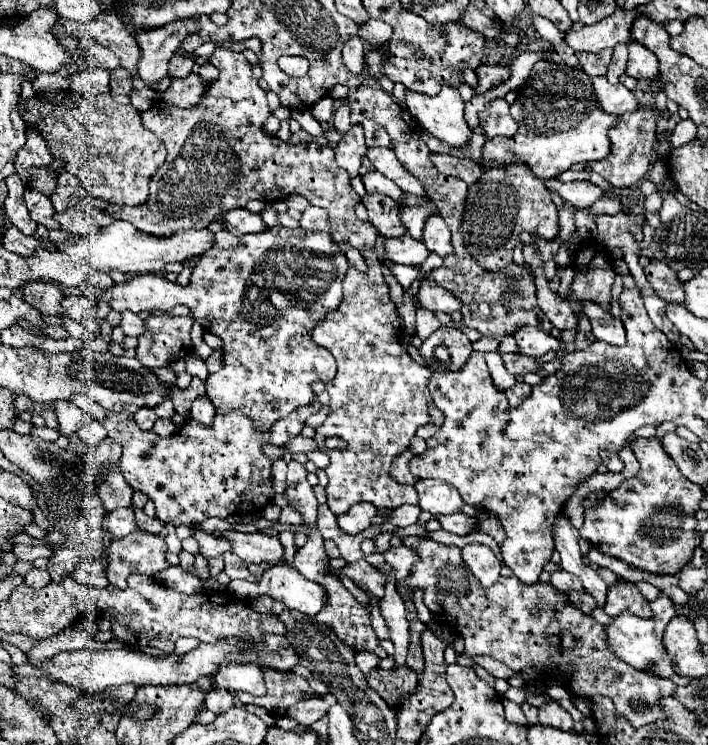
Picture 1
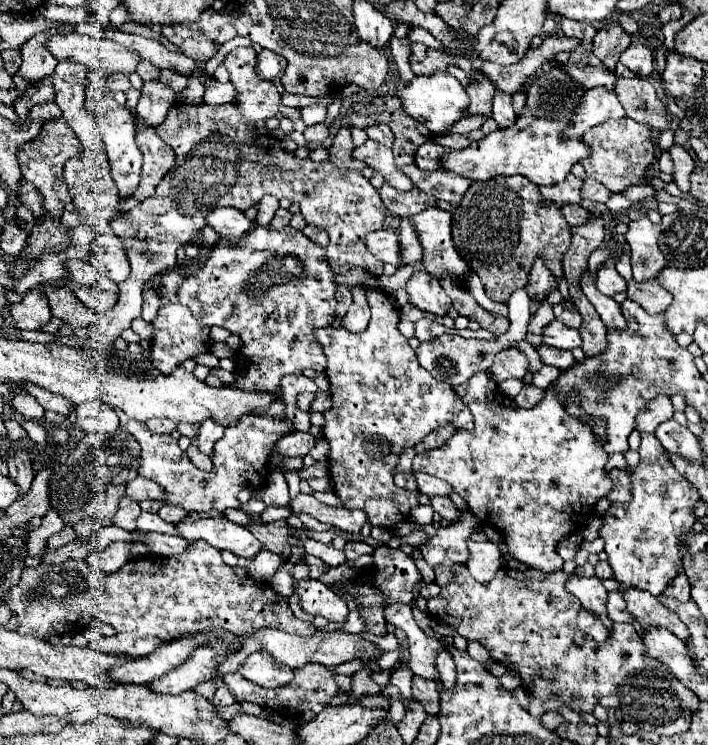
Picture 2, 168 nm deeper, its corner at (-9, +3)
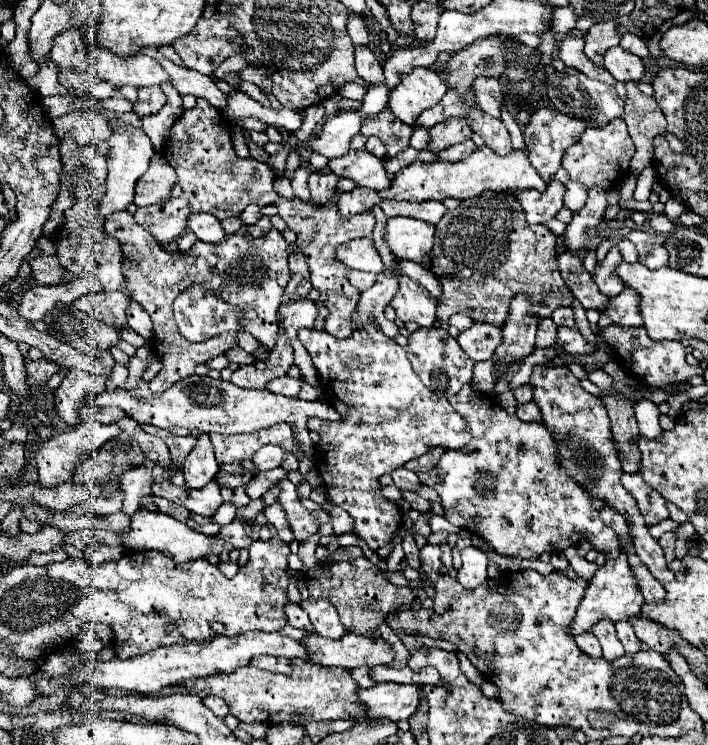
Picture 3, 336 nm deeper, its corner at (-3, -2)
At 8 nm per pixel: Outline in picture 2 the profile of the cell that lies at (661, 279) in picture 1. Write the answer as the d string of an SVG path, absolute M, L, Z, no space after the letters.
M654 279L644 281L644 283L628 281L626 295L630 301L638 303L650 315L662 313L666 309L666 305L670 305L670 293L664 287L658 287L658 283L654 283Z

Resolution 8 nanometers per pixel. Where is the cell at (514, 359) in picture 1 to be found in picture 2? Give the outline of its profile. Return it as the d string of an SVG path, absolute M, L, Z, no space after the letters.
M512 347L512 349L498 353L494 357L492 367L486 373L494 383L500 383L500 381L506 381L506 379L512 379L512 377L522 379L526 375L526 371L528 371L526 355Z

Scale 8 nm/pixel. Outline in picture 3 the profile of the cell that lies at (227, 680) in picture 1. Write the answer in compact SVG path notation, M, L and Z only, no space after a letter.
M254 656L252 666L268 670L268 672L274 672L274 674L286 674L286 676L288 676L288 672L292 672L290 660L276 658L276 656Z

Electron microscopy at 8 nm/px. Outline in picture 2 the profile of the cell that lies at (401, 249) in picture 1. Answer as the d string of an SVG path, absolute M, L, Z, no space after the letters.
M372 231L366 235L366 249L378 257L382 263L392 263L396 265L400 259L400 251L398 251L398 233L392 231Z

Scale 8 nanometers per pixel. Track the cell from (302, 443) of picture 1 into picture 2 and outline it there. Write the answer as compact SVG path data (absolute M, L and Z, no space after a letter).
M296 431L276 441L276 451L286 457L304 457L314 447L314 435L308 431Z

